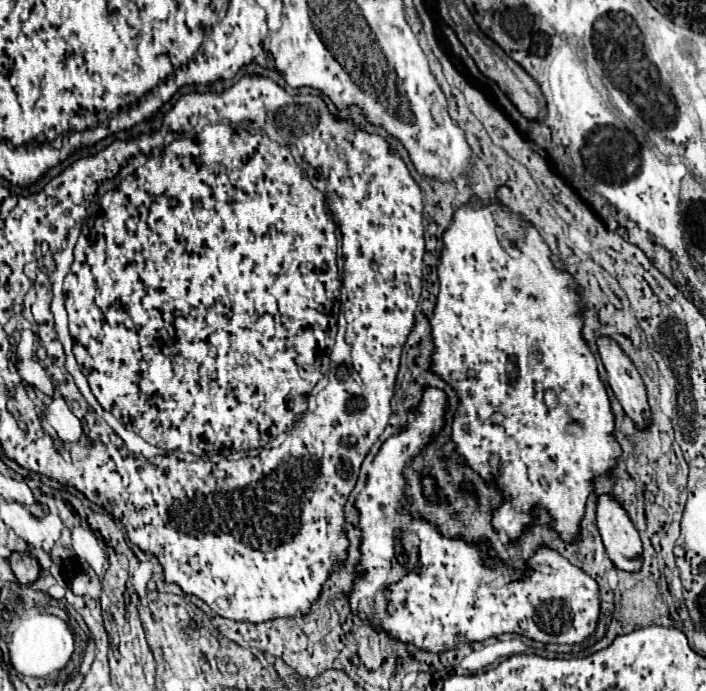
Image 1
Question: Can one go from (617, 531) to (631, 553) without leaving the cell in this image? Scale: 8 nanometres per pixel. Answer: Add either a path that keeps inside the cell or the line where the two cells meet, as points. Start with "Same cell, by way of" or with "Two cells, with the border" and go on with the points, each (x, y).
Same cell, by way of (620, 545)

